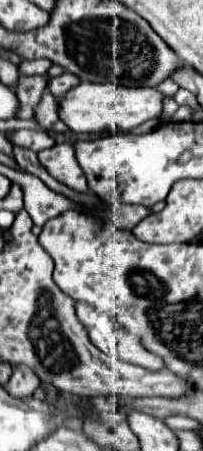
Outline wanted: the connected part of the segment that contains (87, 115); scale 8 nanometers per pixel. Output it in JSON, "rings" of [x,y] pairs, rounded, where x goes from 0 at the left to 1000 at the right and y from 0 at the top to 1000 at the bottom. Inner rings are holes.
{"rings":[[[389,182],[360,191],[320,213],[291,222],[291,262],[330,275],[340,288],[379,297],[478,297],[478,293],[635,293],[685,275],[773,262],[793,253],[793,222],[764,195],[616,195],[557,182],[458,186],[458,182]]]}

